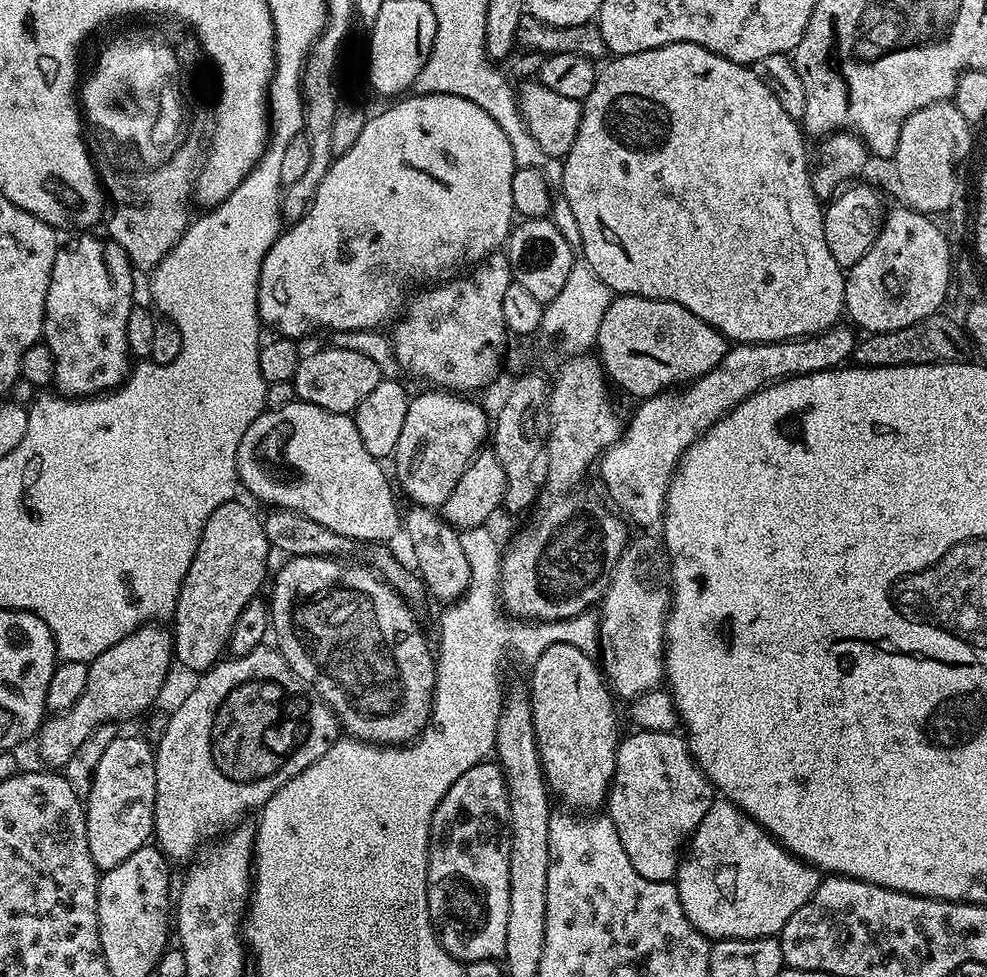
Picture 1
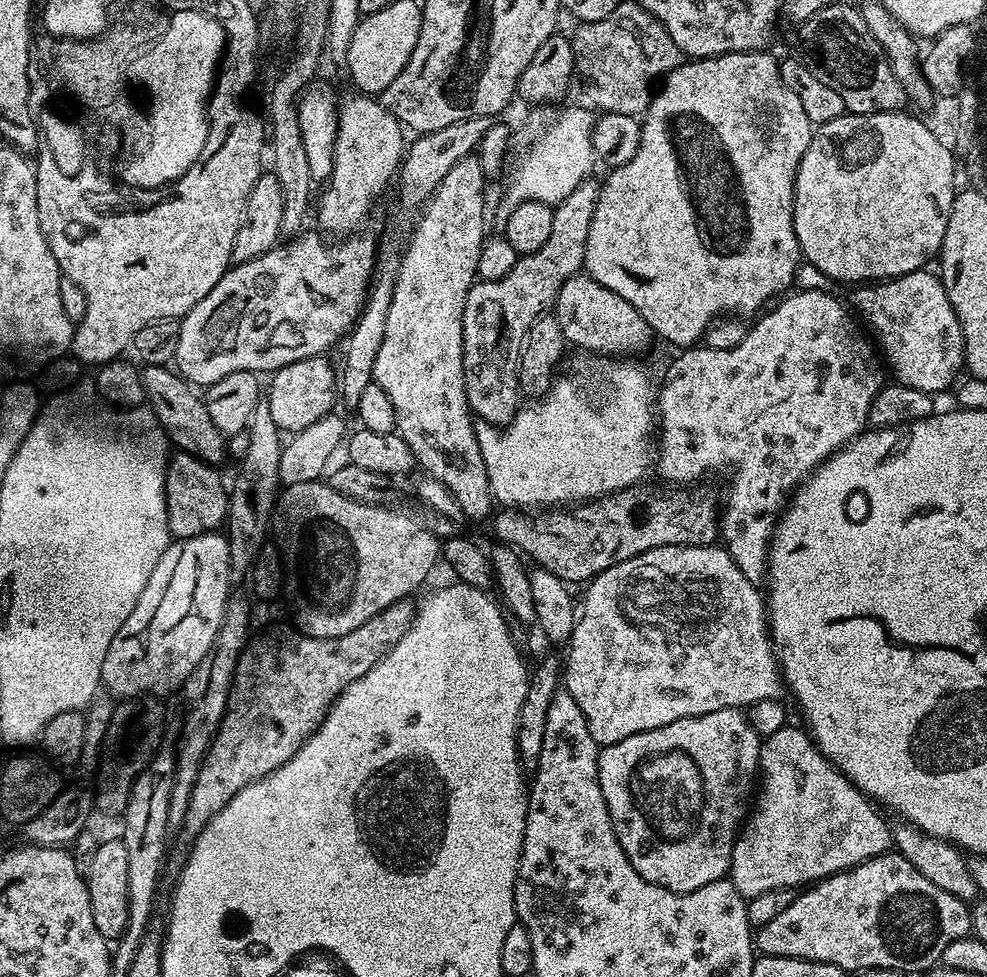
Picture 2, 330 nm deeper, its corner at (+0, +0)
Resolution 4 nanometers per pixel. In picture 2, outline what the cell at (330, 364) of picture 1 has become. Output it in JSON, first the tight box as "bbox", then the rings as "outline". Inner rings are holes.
{"bbox":[266,354,338,434],"outline":[[[321,354],[302,358],[298,362],[290,362],[290,366],[282,366],[271,373],[266,384],[266,403],[270,416],[277,426],[288,434],[300,432],[310,422],[318,422],[318,418],[329,415],[338,404],[338,372],[332,369],[327,355]]]}

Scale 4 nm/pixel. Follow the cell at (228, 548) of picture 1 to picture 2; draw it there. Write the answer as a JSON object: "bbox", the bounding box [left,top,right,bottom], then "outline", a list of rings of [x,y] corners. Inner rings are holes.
{"bbox":[166,451,229,540],"outline":[[[177,451],[169,459],[166,474],[166,514],[173,537],[185,540],[203,532],[215,532],[228,518],[229,489],[224,488],[215,467],[191,452]]]}

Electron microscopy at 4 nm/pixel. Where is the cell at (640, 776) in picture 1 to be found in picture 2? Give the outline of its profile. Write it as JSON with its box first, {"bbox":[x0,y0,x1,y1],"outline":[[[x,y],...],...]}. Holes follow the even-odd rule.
{"bbox":[598,708,762,892],"outline":[[[727,708],[726,710],[714,710],[714,714],[687,716],[661,728],[630,734],[630,738],[622,738],[622,742],[606,744],[600,748],[598,778],[602,786],[602,798],[606,798],[606,810],[610,814],[614,834],[618,838],[626,858],[630,858],[630,866],[634,866],[634,870],[638,870],[638,874],[642,874],[642,878],[646,878],[646,882],[657,884],[671,892],[693,892],[710,882],[718,882],[728,876],[736,837],[740,835],[740,829],[750,811],[754,785],[758,780],[761,743],[762,738],[750,726],[747,715],[739,708]]]}

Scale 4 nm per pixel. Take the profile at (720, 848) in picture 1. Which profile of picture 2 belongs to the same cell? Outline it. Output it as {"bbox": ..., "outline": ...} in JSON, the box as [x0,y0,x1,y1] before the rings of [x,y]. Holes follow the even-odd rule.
{"bbox":[728,726,893,898],"outline":[[[785,726],[763,737],[758,769],[758,795],[736,837],[728,876],[738,894],[751,898],[766,890],[803,889],[835,872],[846,872],[856,864],[873,860],[893,847],[893,829],[875,812],[873,801],[855,787],[817,750],[803,727]]]}

